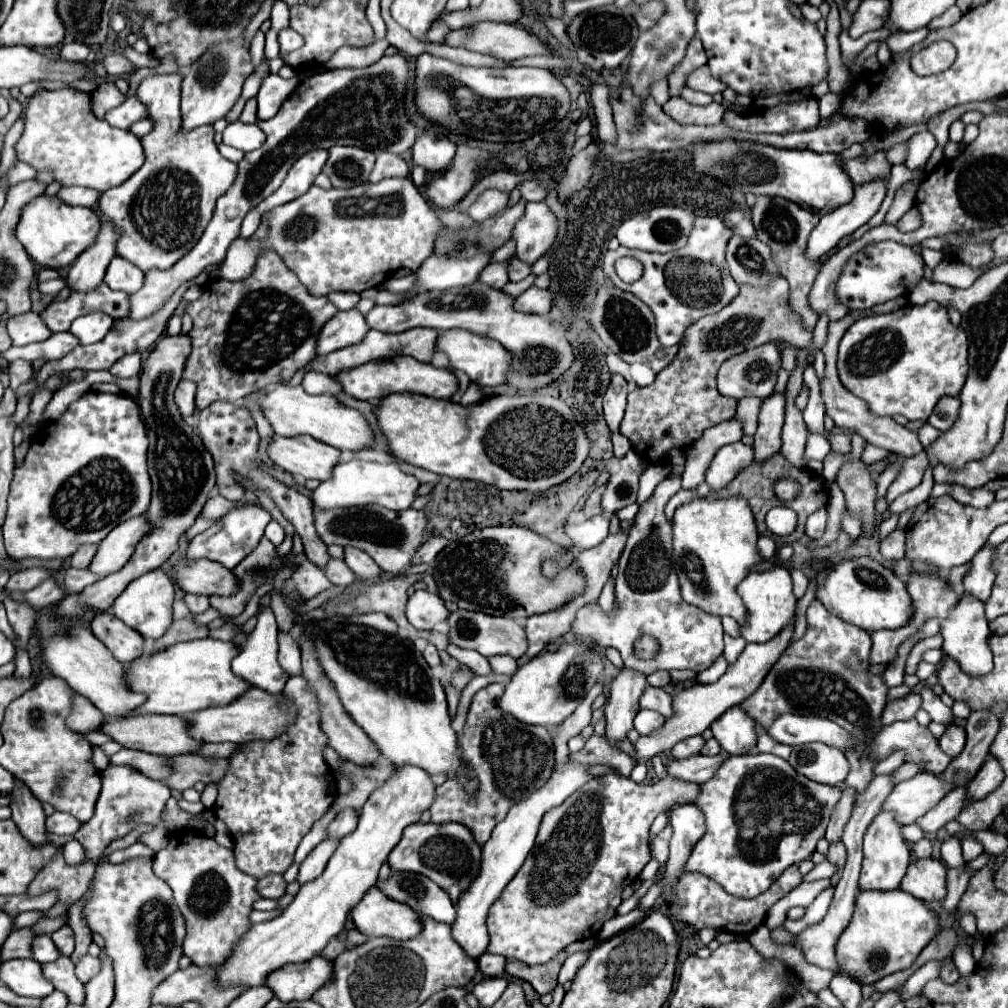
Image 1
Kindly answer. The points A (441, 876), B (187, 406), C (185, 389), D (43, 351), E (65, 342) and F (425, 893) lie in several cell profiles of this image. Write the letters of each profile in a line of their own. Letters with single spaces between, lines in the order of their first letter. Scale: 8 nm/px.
A
B C
D E
F

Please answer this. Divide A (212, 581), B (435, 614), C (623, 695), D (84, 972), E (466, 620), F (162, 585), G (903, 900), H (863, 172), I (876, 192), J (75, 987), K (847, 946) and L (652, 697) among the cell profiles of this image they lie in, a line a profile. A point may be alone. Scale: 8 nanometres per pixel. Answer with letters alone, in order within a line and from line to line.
A
B
C
D
E
F
G K
H
I
J
L

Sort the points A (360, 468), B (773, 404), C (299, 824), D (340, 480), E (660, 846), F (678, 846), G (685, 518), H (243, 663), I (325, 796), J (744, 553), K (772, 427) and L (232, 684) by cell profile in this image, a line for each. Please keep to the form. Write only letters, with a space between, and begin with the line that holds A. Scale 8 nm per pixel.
A D
B K
C I
E
F
G J
H
L

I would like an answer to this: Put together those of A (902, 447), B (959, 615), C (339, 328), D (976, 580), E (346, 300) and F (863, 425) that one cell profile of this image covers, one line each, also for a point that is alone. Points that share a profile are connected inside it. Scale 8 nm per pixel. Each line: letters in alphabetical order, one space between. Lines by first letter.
A F
B
C
D
E

